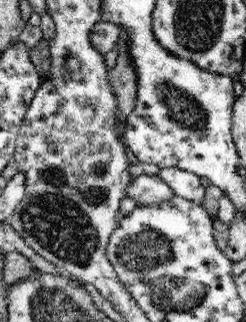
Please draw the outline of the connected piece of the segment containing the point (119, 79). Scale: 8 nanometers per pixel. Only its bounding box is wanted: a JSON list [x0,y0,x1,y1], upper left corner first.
[108,47,135,124]

